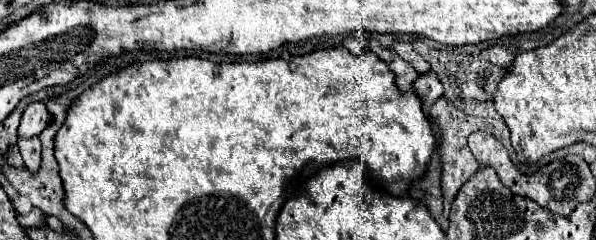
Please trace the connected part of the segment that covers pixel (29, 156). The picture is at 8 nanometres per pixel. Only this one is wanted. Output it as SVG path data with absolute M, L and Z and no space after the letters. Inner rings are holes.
M19 138L19 150L29 172L37 172L41 164L41 142L39 138Z

